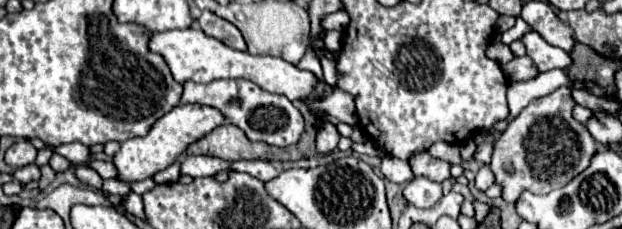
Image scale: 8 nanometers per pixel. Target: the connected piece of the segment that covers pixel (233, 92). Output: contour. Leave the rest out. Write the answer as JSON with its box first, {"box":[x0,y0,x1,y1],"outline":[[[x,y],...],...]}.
{"box":[180,78,304,146],"outline":[[[244,78],[214,80],[208,84],[196,84],[188,80],[182,86],[184,86],[184,92],[182,92],[180,104],[200,104],[200,106],[216,108],[228,122],[242,128],[244,134],[254,142],[266,142],[272,146],[290,146],[290,144],[296,144],[300,134],[304,132],[302,114],[288,98],[278,94],[268,94]]]}

